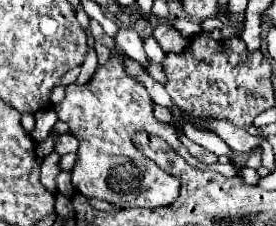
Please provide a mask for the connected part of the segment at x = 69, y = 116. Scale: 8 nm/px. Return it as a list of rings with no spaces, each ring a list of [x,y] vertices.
[[[111,55],[111,59],[105,65],[97,67],[89,83],[85,85],[71,83],[67,87],[65,99],[55,105],[55,113],[59,115],[61,121],[69,123],[69,131],[79,139],[79,151],[77,151],[79,157],[71,171],[71,179],[73,187],[81,191],[85,197],[103,199],[121,209],[167,207],[179,197],[181,181],[175,175],[161,169],[155,161],[145,157],[133,143],[133,135],[141,131],[165,139],[173,147],[173,151],[181,155],[191,167],[211,169],[227,179],[239,175],[233,163],[205,165],[199,163],[195,157],[191,157],[187,149],[179,143],[175,131],[153,117],[153,101],[149,93],[141,83],[137,83],[125,73],[121,57],[117,55]]]

